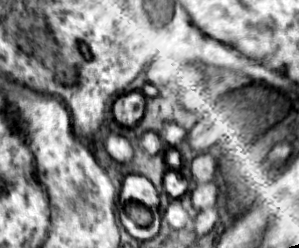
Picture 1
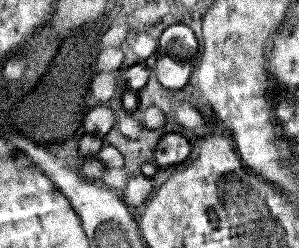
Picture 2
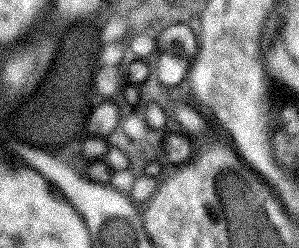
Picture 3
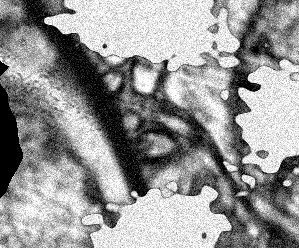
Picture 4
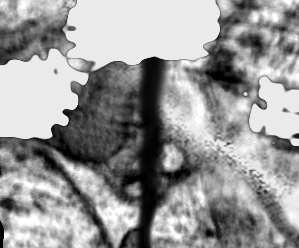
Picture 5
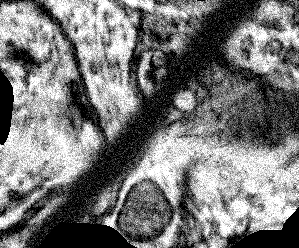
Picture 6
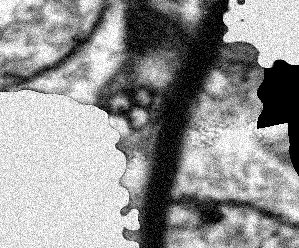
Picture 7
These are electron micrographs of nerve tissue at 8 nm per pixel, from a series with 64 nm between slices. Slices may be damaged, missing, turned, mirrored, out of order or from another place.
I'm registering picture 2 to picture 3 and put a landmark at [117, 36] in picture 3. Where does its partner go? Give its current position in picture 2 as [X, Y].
[122, 36]

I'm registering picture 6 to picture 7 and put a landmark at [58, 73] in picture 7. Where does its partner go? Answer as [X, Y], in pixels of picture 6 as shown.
[177, 174]

